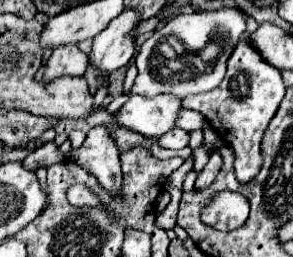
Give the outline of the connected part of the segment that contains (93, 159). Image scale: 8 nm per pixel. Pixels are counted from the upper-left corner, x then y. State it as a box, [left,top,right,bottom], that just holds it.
[68,125,122,195]

